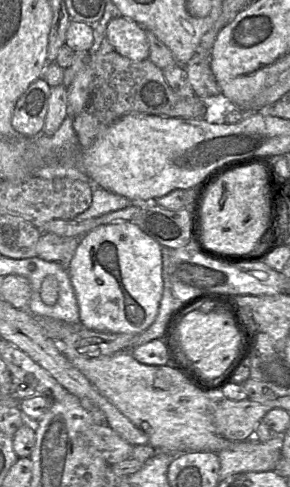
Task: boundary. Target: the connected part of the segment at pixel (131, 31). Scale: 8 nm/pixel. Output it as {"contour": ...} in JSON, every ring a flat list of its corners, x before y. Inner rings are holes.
{"contour":[[120,16,112,18,106,30,106,38,114,51,133,61,149,58,146,32,135,21]]}

